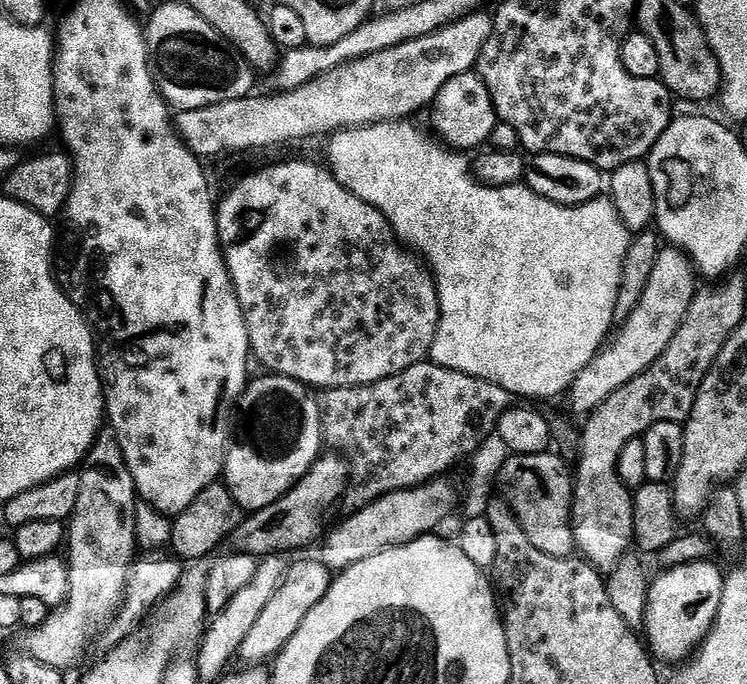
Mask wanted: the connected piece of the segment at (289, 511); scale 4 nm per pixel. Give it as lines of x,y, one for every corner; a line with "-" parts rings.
334,454
321,455
320,459
312,465
312,471
306,473
285,496
278,498
278,502
274,502
262,510
251,513
240,523
240,528
230,541
231,547
236,547
233,549
245,556
263,558
263,556
276,556
279,552
296,552
299,548
310,547
312,543
315,545
326,532
326,527
324,528
324,515
331,510
335,503
338,504
341,501
349,479
348,465
343,459

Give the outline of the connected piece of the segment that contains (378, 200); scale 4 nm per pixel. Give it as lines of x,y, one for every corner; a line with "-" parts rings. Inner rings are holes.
389,122
367,124
364,128
345,128
343,132
335,133
328,142
328,158
332,162
330,171
336,181
346,190
350,190
350,194
362,198
362,202
370,202
370,206
377,208
390,222
400,243
423,257
435,279
436,293
440,299
440,325
430,353
431,363
440,364
444,368
453,368
474,378
482,378
486,382
494,382
502,386
502,390
506,390
513,398
525,396
528,399
525,401
528,402
548,400
551,396
562,395
563,392
565,395
578,378
578,374
582,374
582,370
596,357
597,352
605,347
614,328
614,306
618,302
618,290
622,282
622,262
626,258
626,250
632,244
633,233
629,232
628,227
622,222
611,199
591,200
568,208
565,204
555,204
542,198
542,194
538,194
523,183
505,188
487,188
476,179
473,165
467,155
457,154
441,143
434,144
420,129
415,128
412,122

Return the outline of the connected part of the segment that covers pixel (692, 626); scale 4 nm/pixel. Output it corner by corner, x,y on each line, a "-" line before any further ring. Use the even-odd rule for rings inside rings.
699,560
683,564
677,568
661,571
657,580
651,581
648,590
648,609
642,614
644,628
648,631
646,644
651,655
657,661
665,660
668,664
676,664
679,660
687,661
707,639
718,618
718,608
722,606
722,590
724,589
725,573
719,572
708,560

